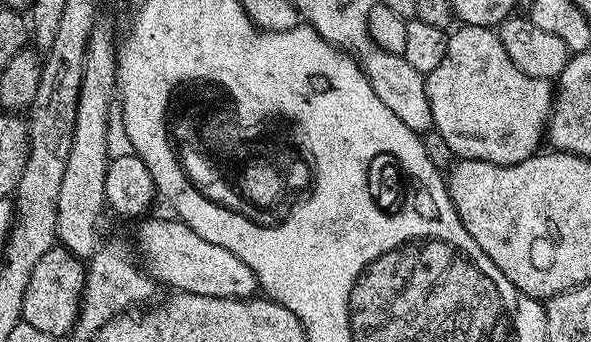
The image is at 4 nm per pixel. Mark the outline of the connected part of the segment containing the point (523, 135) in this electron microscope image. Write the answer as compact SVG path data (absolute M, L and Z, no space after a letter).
M465 25L459 29L448 34L442 64L424 80L432 129L450 144L457 159L473 158L513 166L532 157L546 138L553 83L546 78L531 78L518 69L506 56L495 29Z

